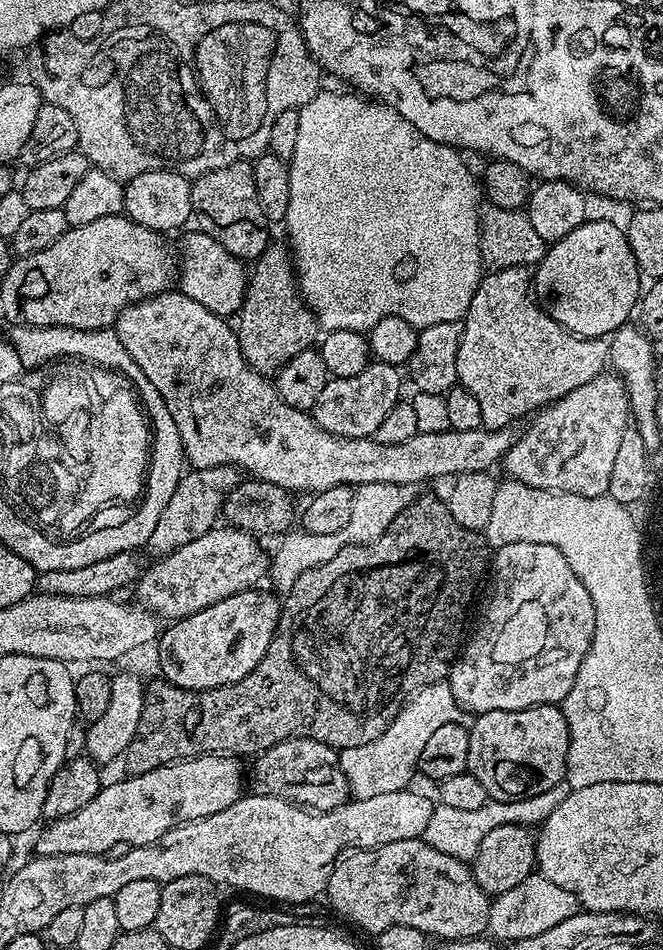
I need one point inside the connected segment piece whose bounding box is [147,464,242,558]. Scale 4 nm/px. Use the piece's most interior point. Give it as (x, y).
(197, 502)

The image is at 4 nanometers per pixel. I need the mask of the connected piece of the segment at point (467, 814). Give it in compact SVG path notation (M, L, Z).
M567 779L552 786L549 790L540 794L532 795L530 798L518 800L489 800L476 810L452 809L450 806L439 803L432 809L430 822L427 823L423 840L434 846L442 854L456 857L459 860L470 862L478 852L478 846L486 834L490 833L497 826L522 825L524 827L535 827L542 824L545 818L554 812L555 807L568 798L572 793L572 787Z

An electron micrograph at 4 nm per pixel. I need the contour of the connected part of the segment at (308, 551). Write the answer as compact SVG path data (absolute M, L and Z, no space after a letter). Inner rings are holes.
M366 483L356 488L353 513L350 522L336 534L310 534L303 530L289 531L280 541L279 548L269 561L268 576L276 586L275 591L286 594L293 589L293 584L314 566L330 562L338 550L348 544L365 544L384 533L390 522L398 516L406 506L413 503L418 495L417 485L392 483ZM297 531L297 532L296 532ZM280 591L280 592L279 592Z

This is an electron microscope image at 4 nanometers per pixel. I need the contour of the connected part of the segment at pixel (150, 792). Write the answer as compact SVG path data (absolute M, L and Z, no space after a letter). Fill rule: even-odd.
M193 756L191 760L173 760L171 764L158 766L146 774L128 774L125 780L105 783L99 794L87 806L82 806L78 814L45 823L45 828L41 827L35 833L35 855L103 856L121 846L137 848L158 842L162 834L186 822L210 818L210 814L234 806L246 788L246 772L240 769L240 764L235 756Z

